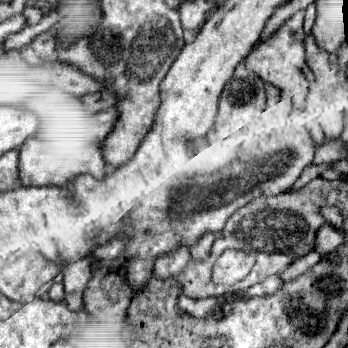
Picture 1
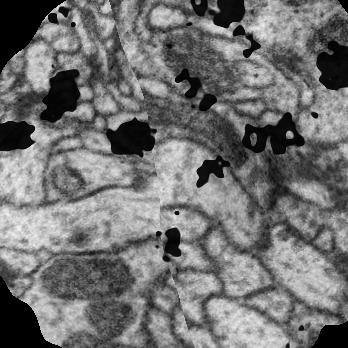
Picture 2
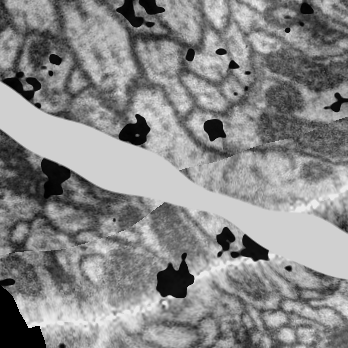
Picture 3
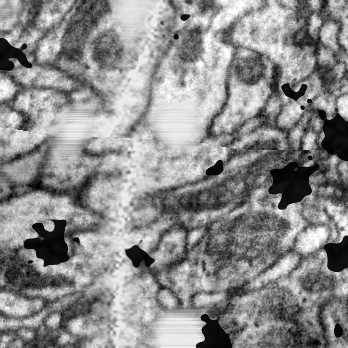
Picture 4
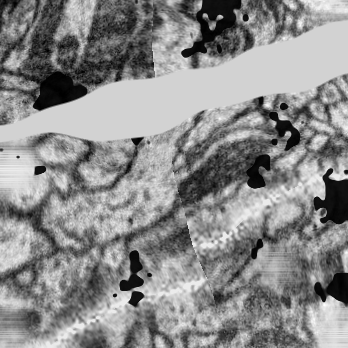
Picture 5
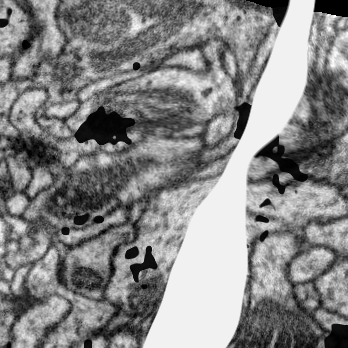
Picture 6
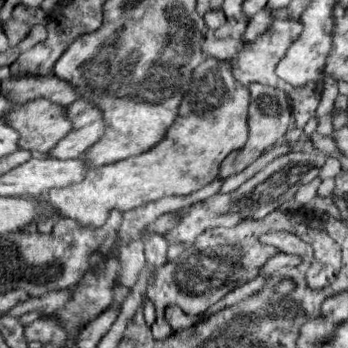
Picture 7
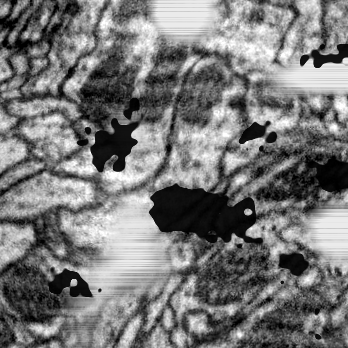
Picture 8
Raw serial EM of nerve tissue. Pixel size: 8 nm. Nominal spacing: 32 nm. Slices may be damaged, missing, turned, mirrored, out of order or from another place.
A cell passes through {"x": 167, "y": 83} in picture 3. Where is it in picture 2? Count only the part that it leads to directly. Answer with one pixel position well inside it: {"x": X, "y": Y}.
{"x": 244, "y": 275}

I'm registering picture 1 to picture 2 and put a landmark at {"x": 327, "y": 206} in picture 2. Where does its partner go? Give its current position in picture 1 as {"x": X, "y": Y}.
{"x": 98, "y": 250}

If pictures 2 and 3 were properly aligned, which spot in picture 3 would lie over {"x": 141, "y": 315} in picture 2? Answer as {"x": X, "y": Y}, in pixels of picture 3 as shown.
{"x": 258, "y": 92}

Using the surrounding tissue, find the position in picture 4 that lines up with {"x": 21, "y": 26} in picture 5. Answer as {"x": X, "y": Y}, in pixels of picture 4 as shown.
{"x": 59, "y": 12}

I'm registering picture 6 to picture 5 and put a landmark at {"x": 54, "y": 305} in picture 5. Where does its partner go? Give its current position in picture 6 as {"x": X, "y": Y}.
{"x": 345, "y": 147}

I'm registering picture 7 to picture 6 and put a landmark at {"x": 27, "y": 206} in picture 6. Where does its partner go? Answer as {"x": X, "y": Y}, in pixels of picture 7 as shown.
{"x": 322, "y": 166}

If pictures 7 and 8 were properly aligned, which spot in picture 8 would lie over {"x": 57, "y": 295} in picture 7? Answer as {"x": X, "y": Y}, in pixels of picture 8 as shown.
{"x": 91, "y": 317}

